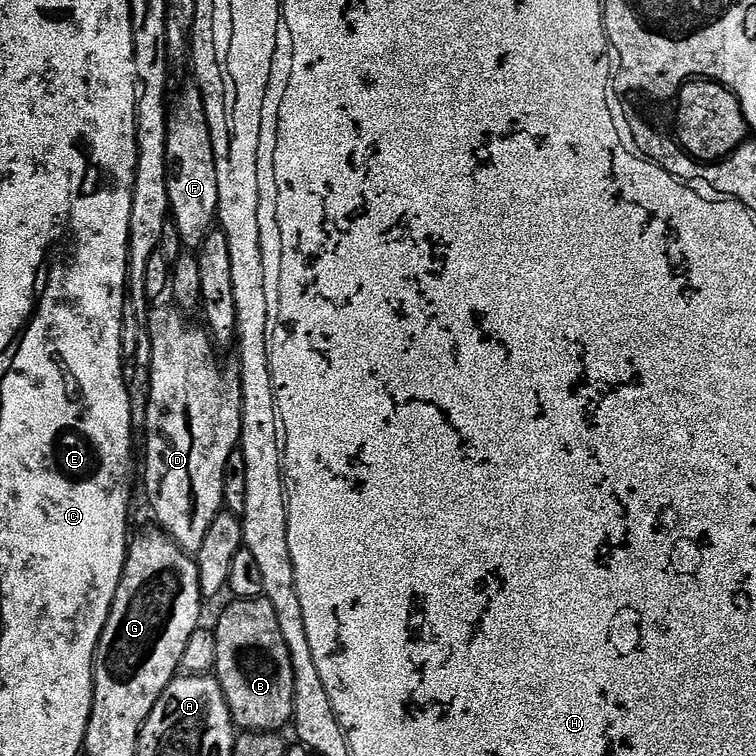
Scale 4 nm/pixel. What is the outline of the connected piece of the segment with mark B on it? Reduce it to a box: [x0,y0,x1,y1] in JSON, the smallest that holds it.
[214,595,294,732]

